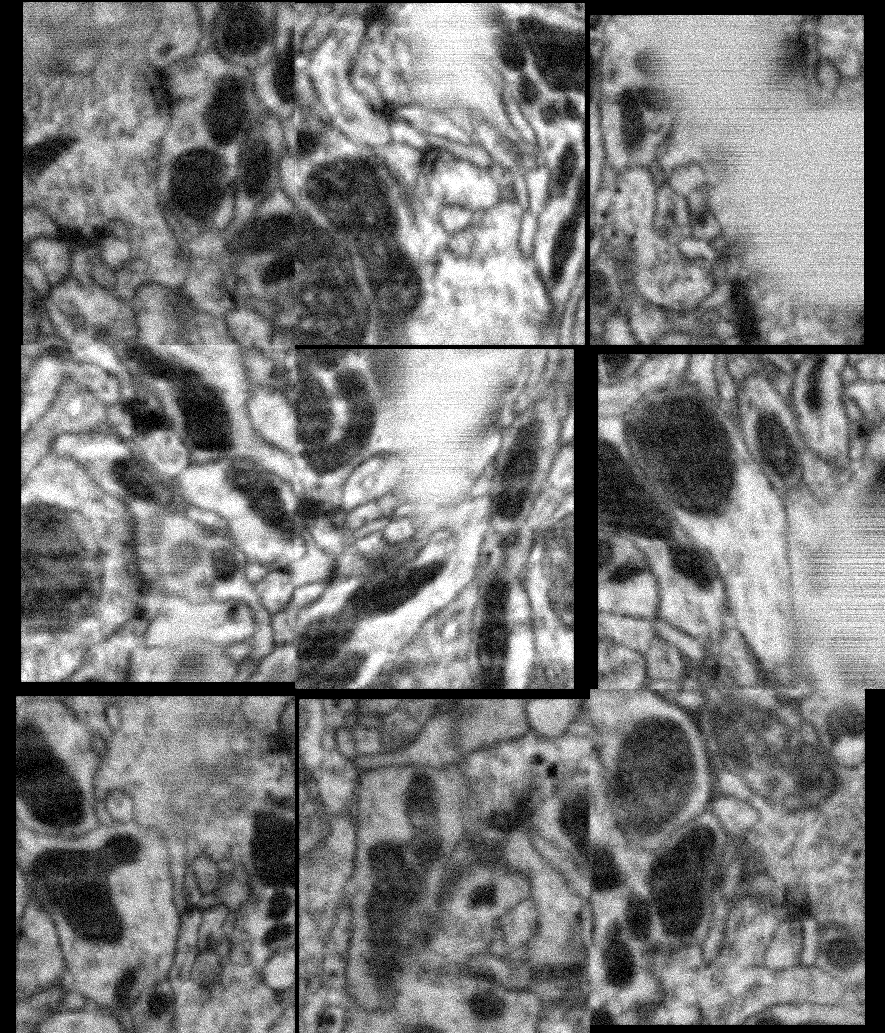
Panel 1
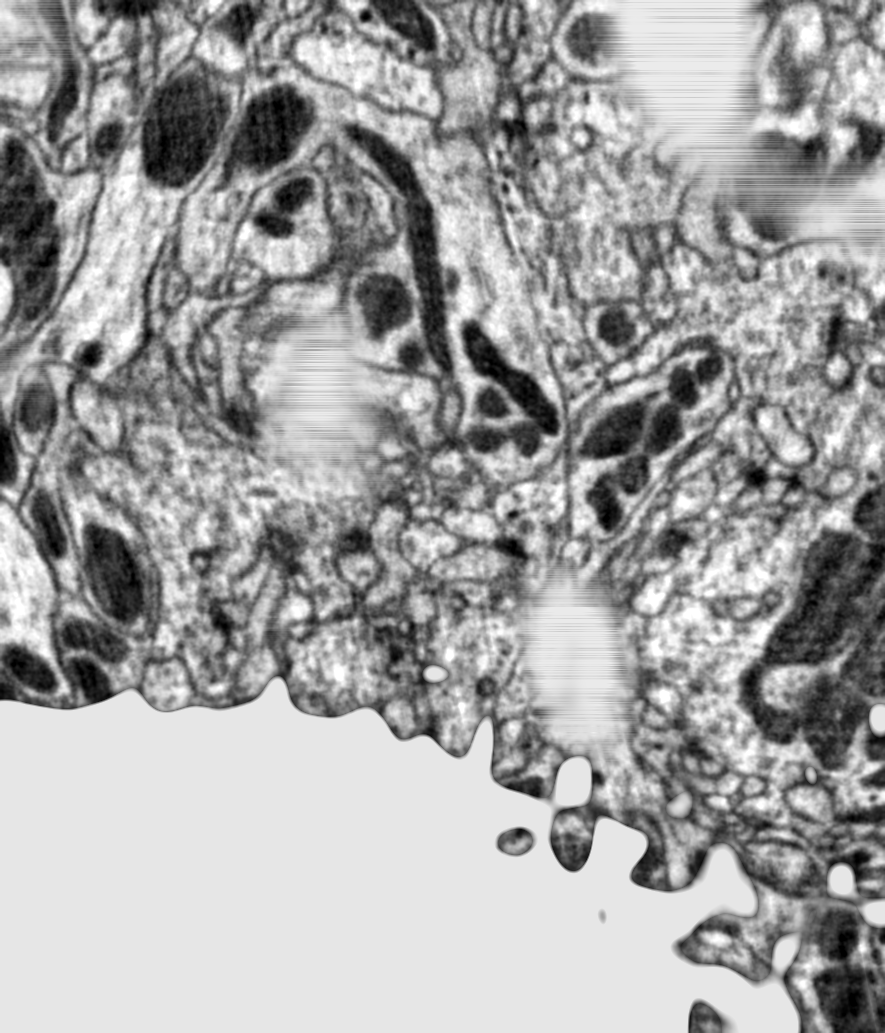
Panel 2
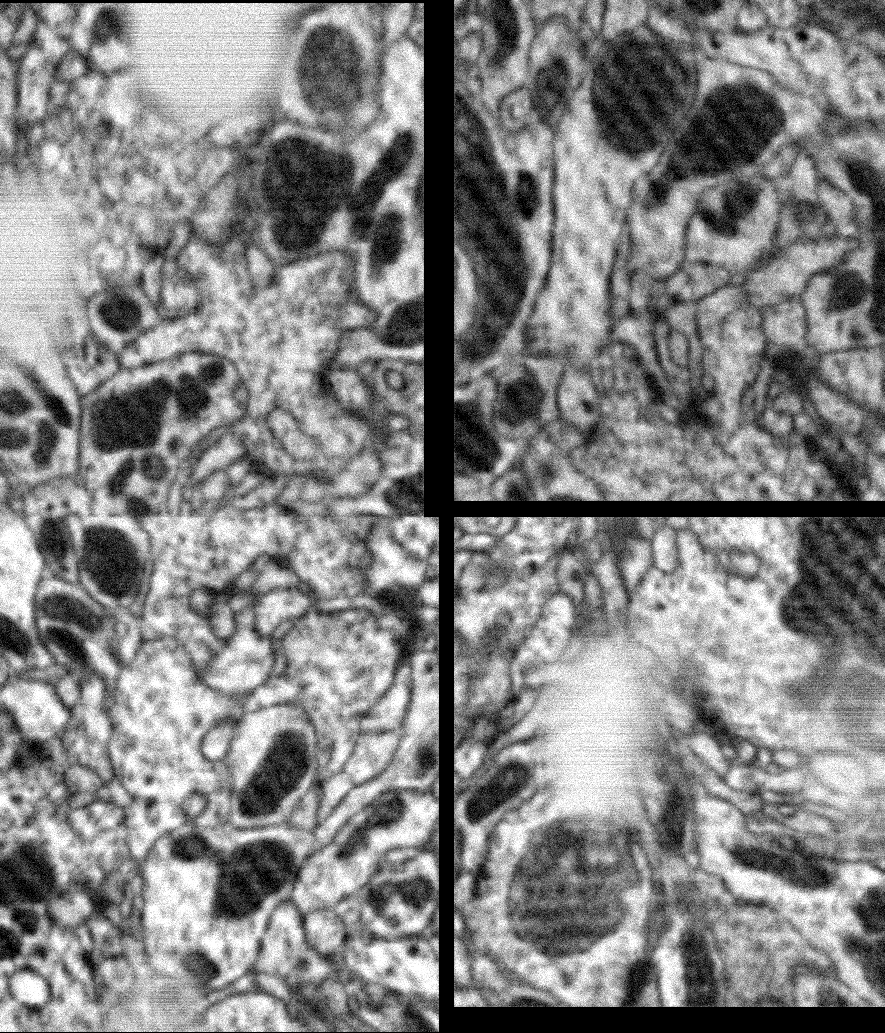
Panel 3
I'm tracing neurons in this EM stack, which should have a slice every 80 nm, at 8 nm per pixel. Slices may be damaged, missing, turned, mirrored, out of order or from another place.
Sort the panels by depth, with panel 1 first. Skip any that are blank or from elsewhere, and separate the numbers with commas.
1, 3, 2

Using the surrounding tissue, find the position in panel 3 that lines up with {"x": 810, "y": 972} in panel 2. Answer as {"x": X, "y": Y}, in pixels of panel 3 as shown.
{"x": 856, "y": 945}

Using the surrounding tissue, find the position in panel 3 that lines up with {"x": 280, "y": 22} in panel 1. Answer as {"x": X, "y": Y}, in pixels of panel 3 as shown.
{"x": 485, "y": 399}

